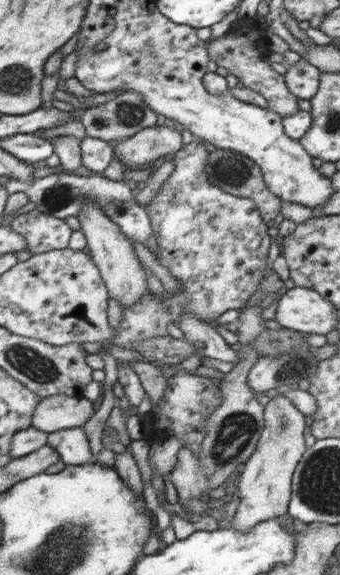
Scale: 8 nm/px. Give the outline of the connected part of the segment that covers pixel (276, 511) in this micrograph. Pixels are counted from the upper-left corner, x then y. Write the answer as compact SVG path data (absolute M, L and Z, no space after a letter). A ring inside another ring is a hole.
M277 394L262 407L264 425L257 439L253 453L241 466L236 490L239 504L229 524L231 530L247 532L261 522L284 516L293 492L293 474L299 467L302 455L306 453L303 430L305 416L287 397Z

